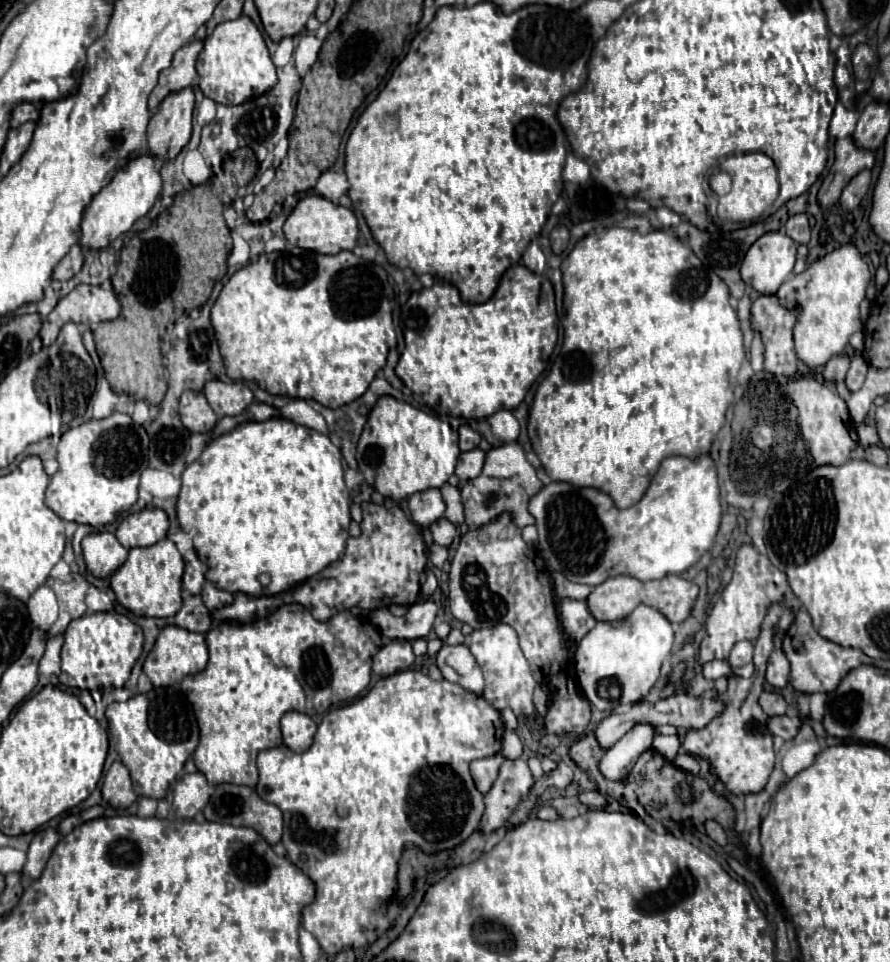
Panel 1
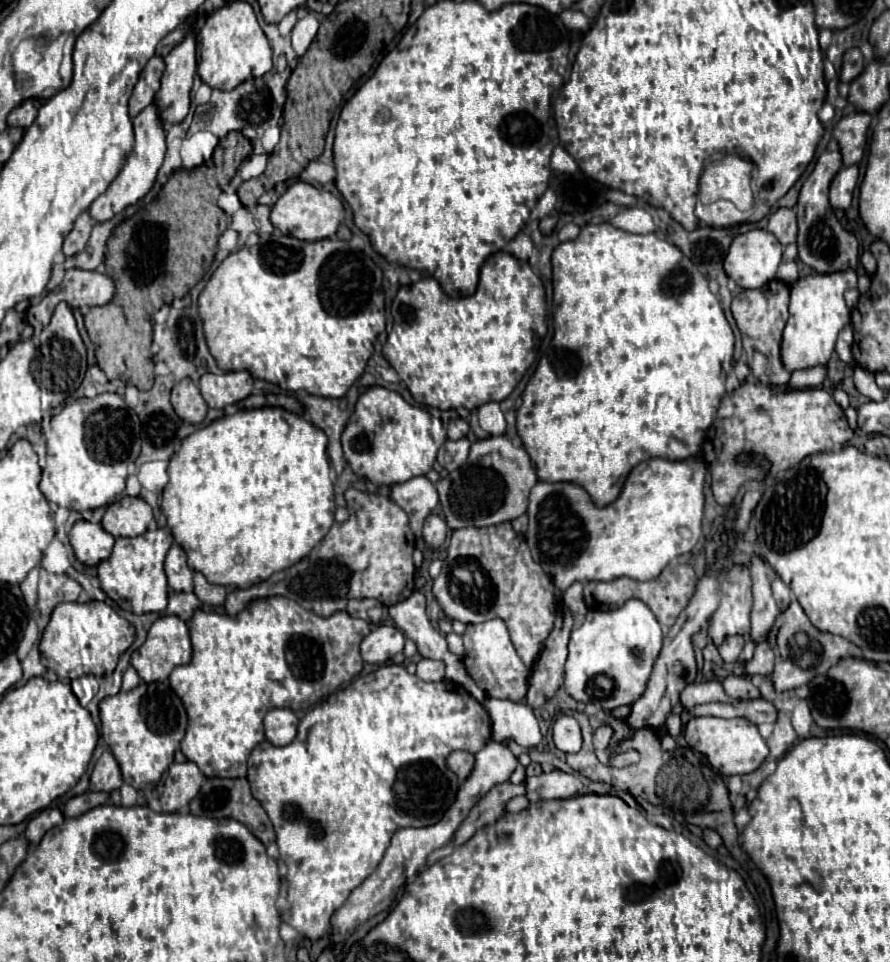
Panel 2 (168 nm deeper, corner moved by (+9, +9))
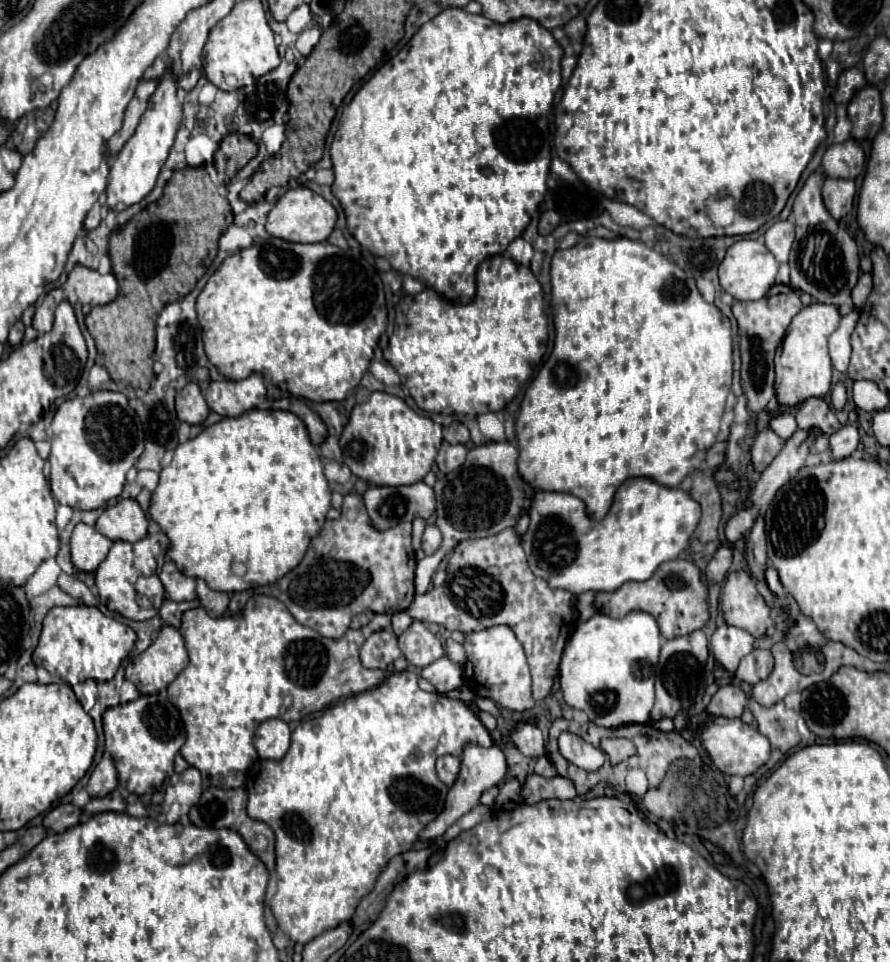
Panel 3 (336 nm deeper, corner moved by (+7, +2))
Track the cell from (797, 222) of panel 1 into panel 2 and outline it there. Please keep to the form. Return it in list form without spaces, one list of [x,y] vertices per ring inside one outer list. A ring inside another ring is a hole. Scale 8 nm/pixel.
[[[778,209],[770,215],[768,231],[782,243],[790,245],[796,241],[796,213],[792,209]]]

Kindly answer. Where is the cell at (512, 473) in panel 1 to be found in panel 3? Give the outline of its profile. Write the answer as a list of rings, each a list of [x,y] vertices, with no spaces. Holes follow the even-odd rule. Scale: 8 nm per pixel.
[[[488,442],[476,446],[468,452],[466,462],[452,474],[442,476],[434,484],[438,508],[436,508],[436,526],[440,528],[444,540],[438,552],[418,560],[416,564],[416,594],[424,594],[430,588],[432,576],[446,556],[462,540],[486,538],[502,532],[504,528],[514,526],[530,508],[534,490],[518,474],[518,448],[510,442]]]

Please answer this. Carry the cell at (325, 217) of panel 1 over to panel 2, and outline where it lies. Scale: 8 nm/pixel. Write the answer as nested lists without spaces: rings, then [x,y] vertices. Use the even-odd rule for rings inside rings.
[[[296,181],[292,183],[286,193],[274,203],[270,221],[276,229],[280,229],[284,235],[302,239],[302,241],[316,241],[326,237],[336,237],[336,229],[344,217],[344,205],[340,199],[336,199],[332,193],[324,189],[316,189],[310,183]]]

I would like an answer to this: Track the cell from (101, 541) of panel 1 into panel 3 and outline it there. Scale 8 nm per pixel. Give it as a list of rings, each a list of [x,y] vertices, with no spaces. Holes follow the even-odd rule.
[[[78,524],[70,536],[70,548],[72,548],[72,562],[78,570],[94,572],[104,558],[108,556],[112,546],[112,540],[96,532],[94,526]]]

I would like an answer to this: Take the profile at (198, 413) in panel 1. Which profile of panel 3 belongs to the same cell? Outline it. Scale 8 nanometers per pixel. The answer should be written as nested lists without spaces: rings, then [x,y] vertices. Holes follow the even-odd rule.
[[[188,382],[178,394],[176,394],[176,412],[178,420],[186,424],[202,424],[208,418],[208,404],[198,388],[198,384]]]

